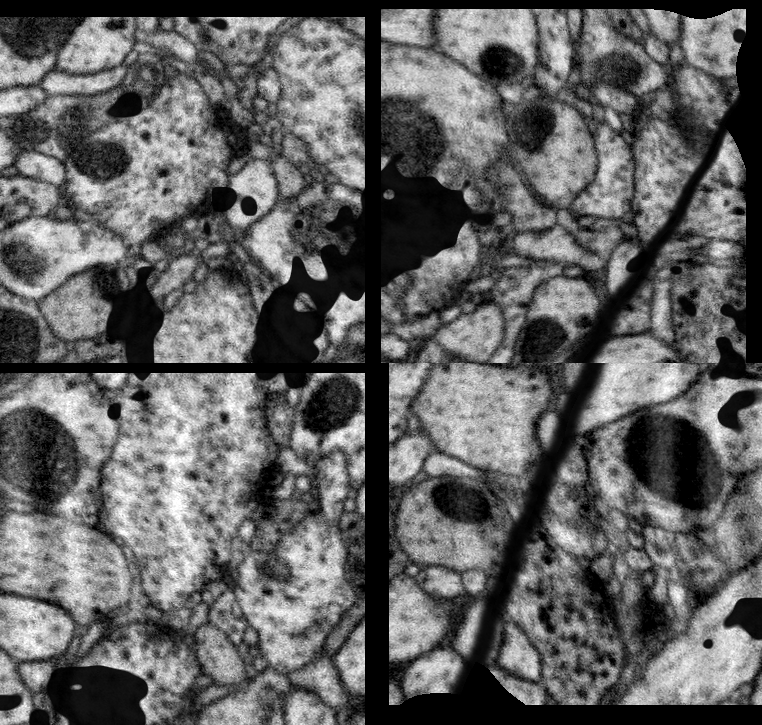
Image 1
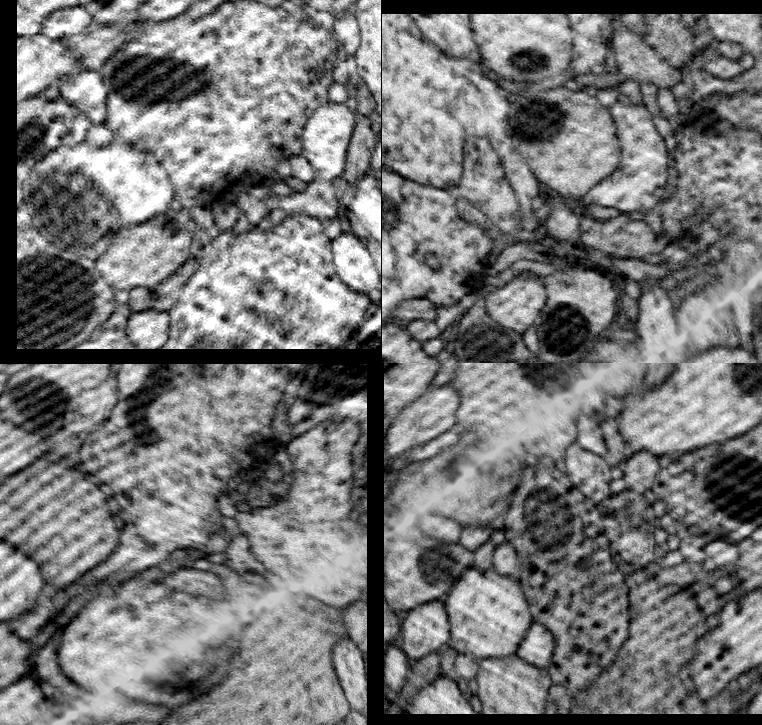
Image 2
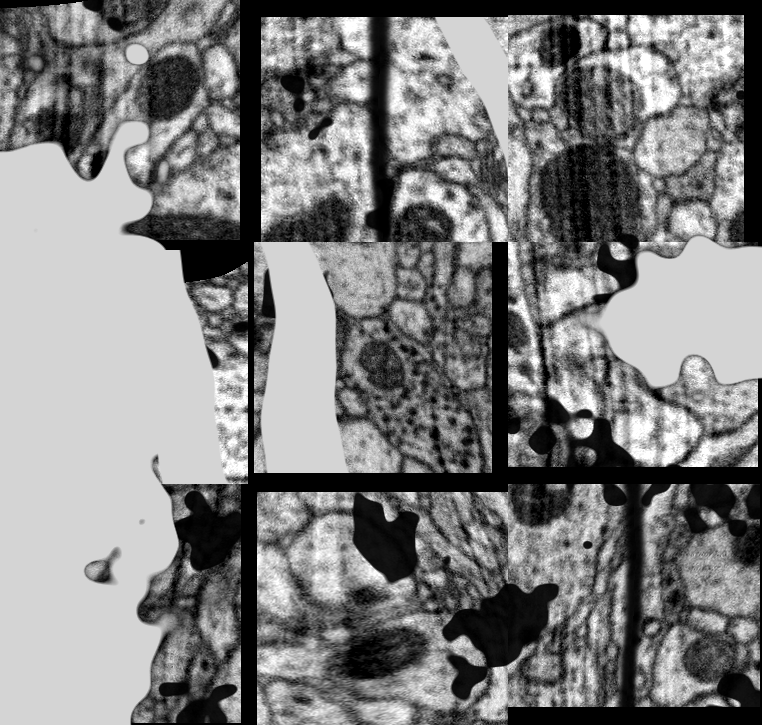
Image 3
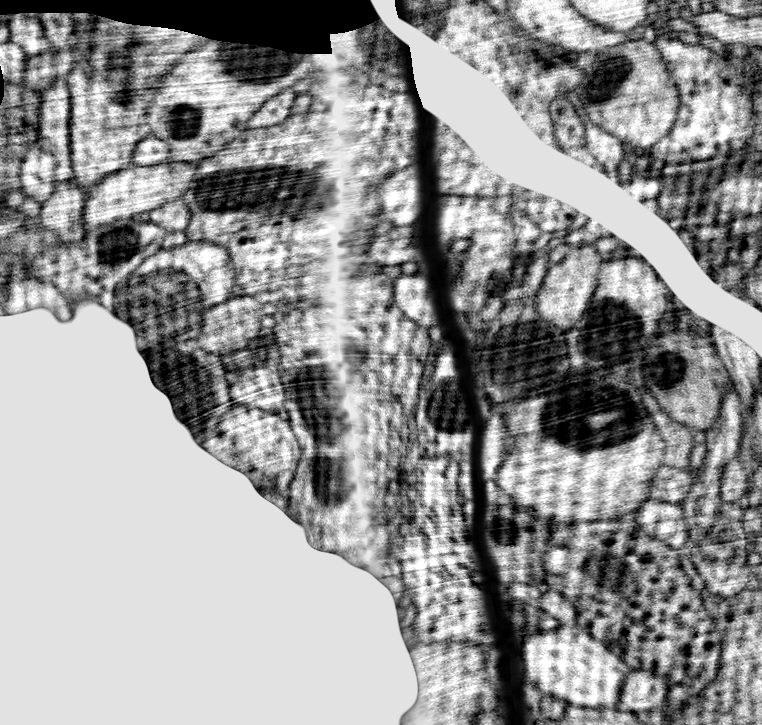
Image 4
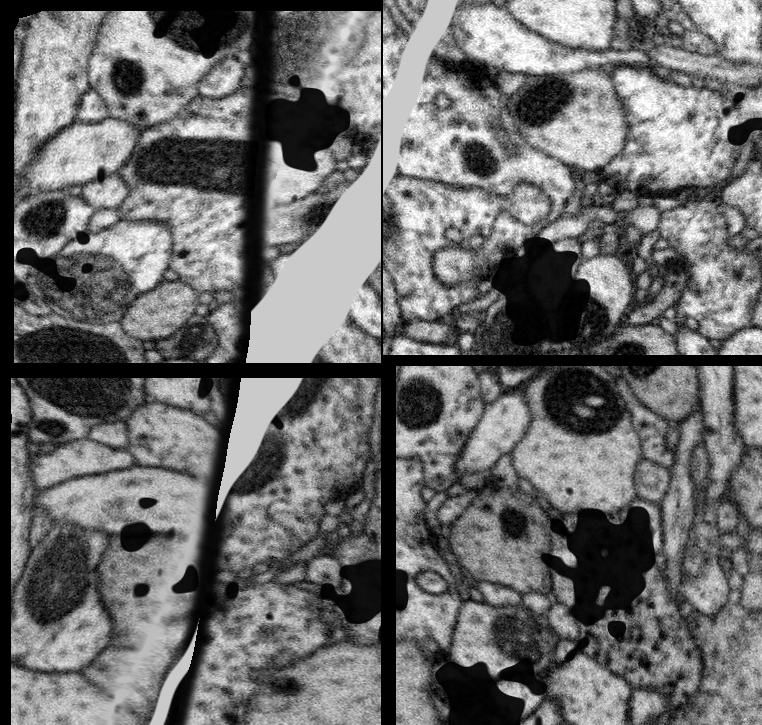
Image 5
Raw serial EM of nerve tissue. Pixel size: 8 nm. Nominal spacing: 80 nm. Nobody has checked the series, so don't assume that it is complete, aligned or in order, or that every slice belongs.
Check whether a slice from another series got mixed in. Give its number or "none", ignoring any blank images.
none

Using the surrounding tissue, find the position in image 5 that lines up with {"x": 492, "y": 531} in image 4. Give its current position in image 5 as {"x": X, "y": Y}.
{"x": 505, "y": 527}

